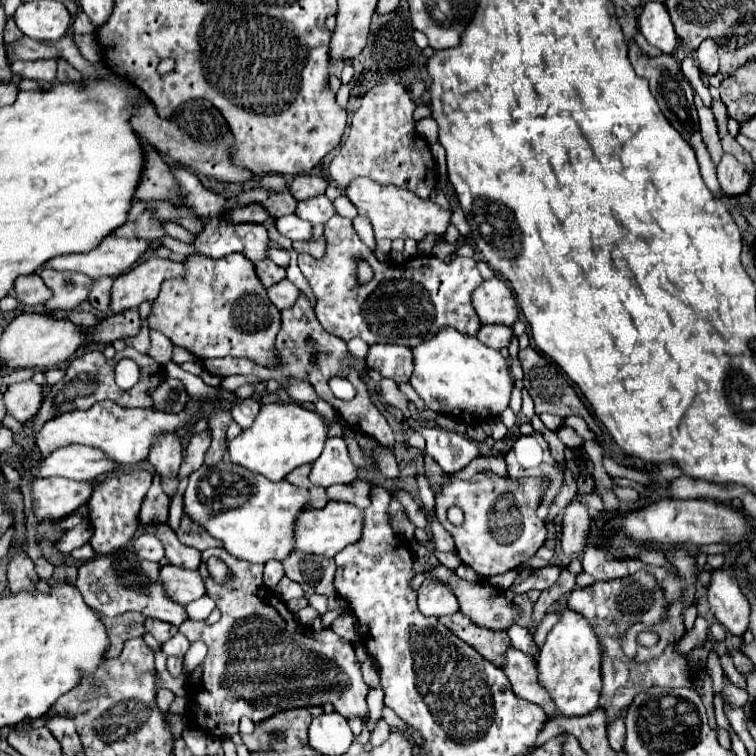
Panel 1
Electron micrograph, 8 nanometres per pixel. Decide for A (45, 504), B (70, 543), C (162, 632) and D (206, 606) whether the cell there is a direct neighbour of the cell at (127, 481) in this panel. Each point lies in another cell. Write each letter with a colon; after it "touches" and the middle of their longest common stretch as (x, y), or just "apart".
A: touches (92, 492)
B: touches (91, 528)
C: touches (164, 621)
D: touches (187, 612)

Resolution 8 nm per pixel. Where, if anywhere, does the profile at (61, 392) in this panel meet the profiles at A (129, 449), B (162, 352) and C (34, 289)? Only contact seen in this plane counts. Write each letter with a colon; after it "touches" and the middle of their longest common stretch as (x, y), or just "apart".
A: touches (85, 409)
B: touches (154, 359)
C: apart

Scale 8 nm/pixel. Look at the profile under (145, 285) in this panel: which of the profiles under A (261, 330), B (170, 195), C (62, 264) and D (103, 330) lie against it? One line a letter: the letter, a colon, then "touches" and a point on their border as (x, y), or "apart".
A: touches (171, 279)
B: apart
C: touches (128, 270)
D: touches (125, 310)

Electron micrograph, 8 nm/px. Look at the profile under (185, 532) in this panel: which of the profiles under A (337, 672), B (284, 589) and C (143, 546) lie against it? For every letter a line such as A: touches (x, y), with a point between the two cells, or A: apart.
A: touches (211, 547)
B: apart
C: apart

